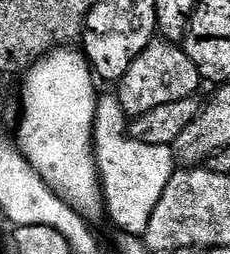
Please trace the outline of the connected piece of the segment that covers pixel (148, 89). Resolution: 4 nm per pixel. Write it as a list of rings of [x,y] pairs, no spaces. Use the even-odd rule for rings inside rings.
[[[171,41],[148,42],[147,48],[139,53],[124,73],[119,87],[119,99],[128,111],[128,116],[144,115],[149,109],[157,109],[157,105],[169,105],[169,101],[181,101],[192,98],[196,94],[201,76],[197,65],[189,61],[182,46]]]

